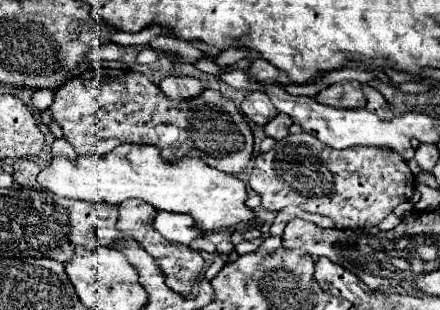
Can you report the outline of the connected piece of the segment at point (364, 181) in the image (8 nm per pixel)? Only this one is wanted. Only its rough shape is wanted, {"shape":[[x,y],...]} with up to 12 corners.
{"shape":[[309,133],[255,159],[269,211],[295,205],[339,229],[409,201],[395,151],[339,151]]}

